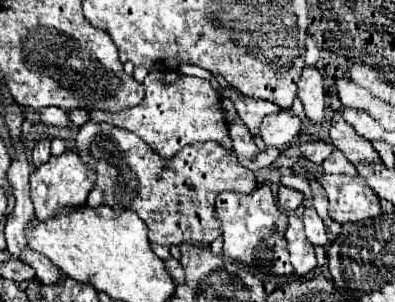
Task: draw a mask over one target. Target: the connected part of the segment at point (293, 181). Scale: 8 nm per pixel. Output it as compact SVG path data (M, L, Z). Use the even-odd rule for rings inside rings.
M289 175L289 177L281 177L281 185L293 187L297 191L301 191L305 195L305 199L311 199L311 189L307 185L307 181L301 175Z

